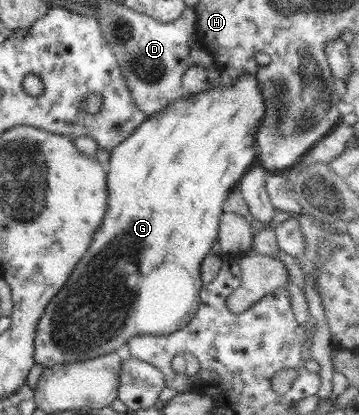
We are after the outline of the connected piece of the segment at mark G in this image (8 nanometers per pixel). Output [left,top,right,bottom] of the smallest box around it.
[34,73,265,368]

